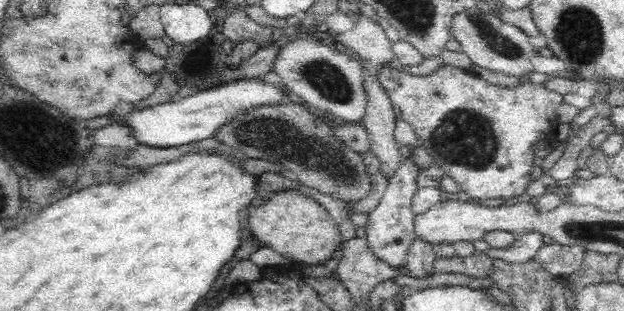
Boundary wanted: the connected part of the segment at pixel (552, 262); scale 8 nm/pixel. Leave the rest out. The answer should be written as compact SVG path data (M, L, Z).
M554 242L542 246L535 259L550 274L562 279L582 266L584 253L579 246L566 246Z

